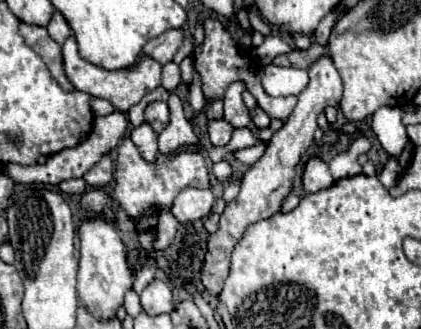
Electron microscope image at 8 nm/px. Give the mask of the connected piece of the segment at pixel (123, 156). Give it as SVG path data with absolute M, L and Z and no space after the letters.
M124 138L116 148L116 152L118 152L118 158L116 158L114 190L106 192L100 188L88 188L80 196L80 206L88 212L88 218L106 220L106 208L110 208L110 204L118 204L134 220L140 218L148 208L170 212L174 198L184 188L210 188L210 170L206 164L206 154L202 150L158 154L154 162L148 162L142 158L138 146L130 138Z

